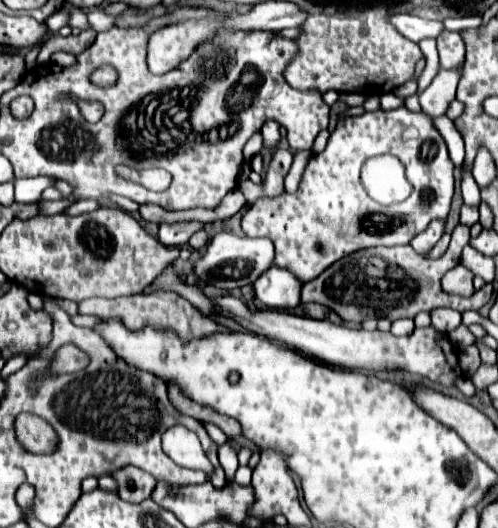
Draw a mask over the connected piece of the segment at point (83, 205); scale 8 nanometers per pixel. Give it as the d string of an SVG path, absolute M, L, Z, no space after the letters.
M78 200L78 202L74 202L74 204L66 210L66 214L76 216L76 214L82 214L82 212L90 212L90 210L94 210L94 208L98 208L98 202L96 202L96 200Z

